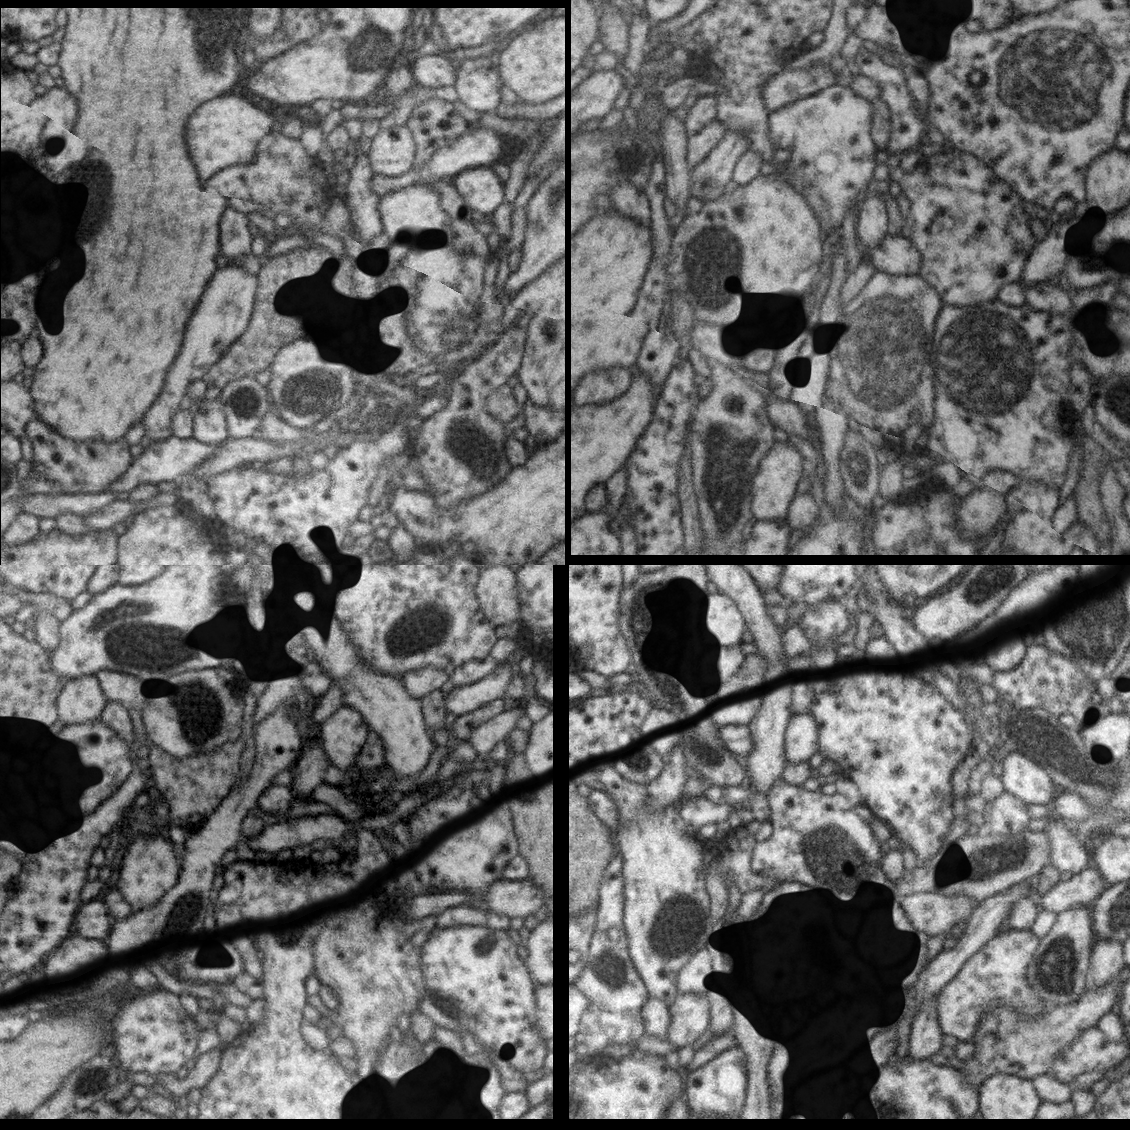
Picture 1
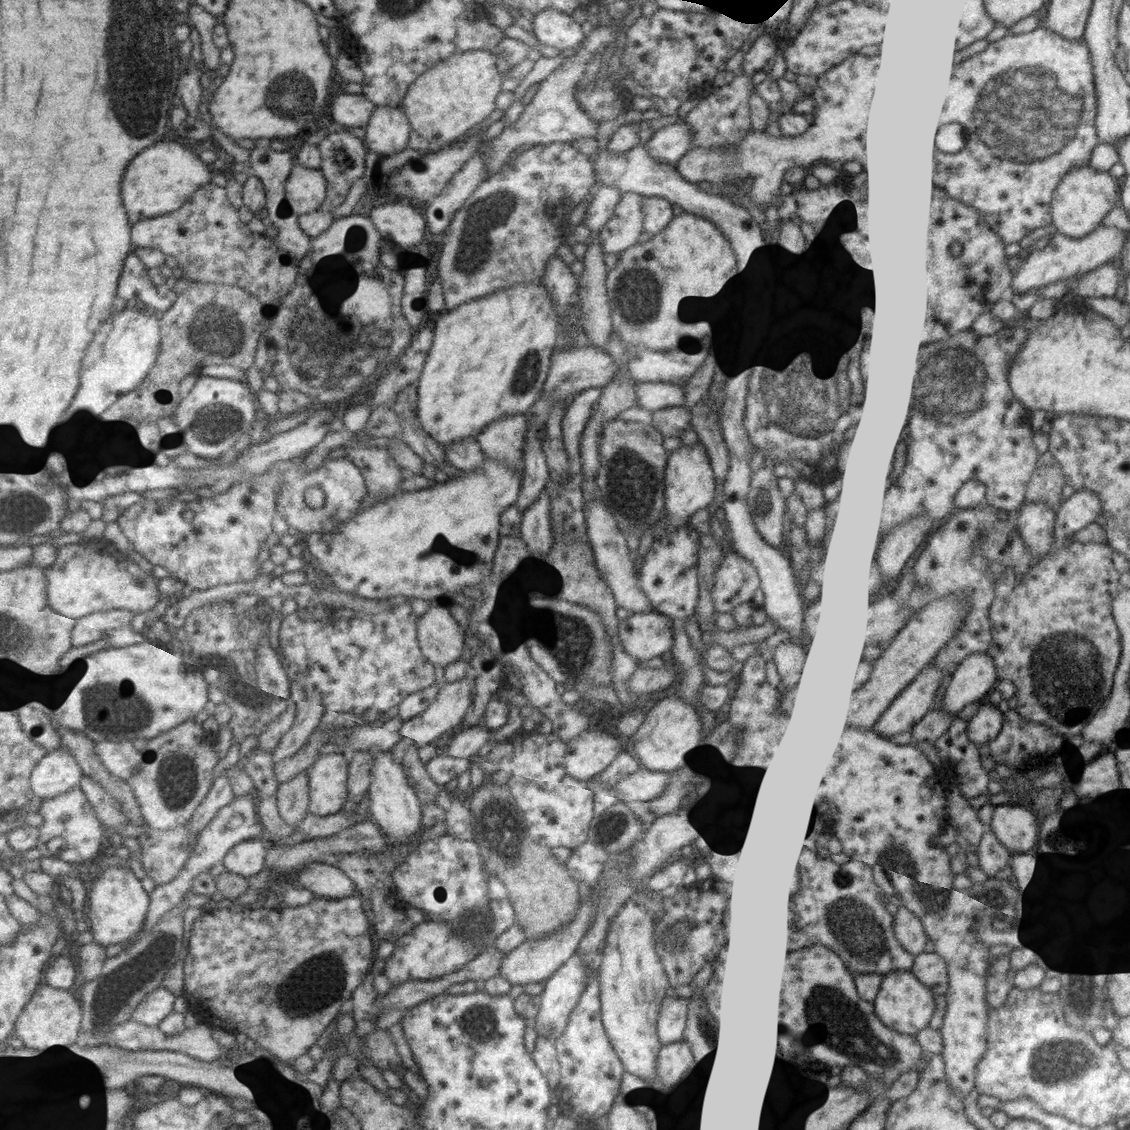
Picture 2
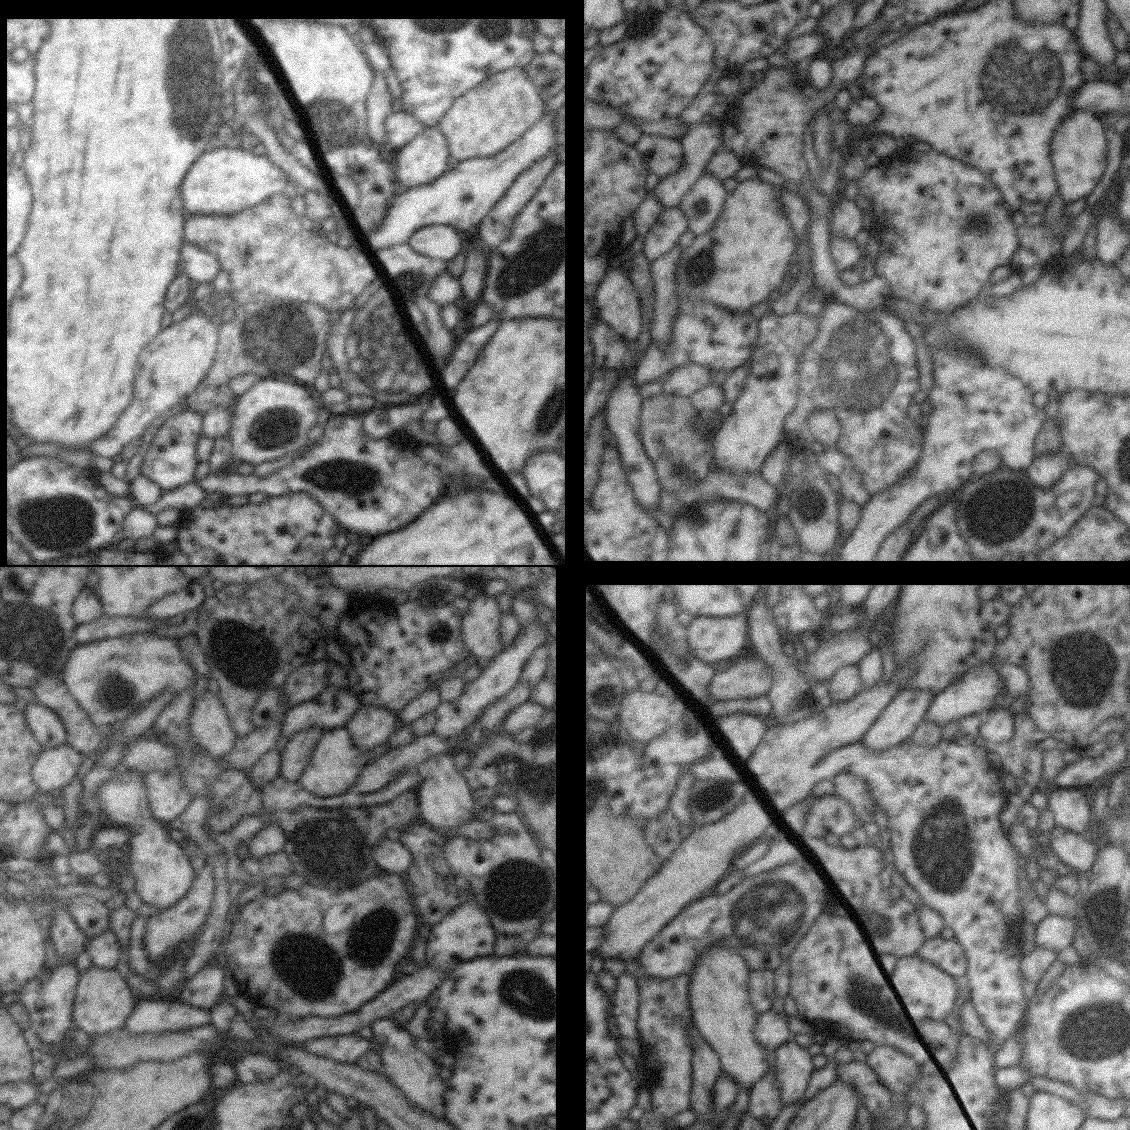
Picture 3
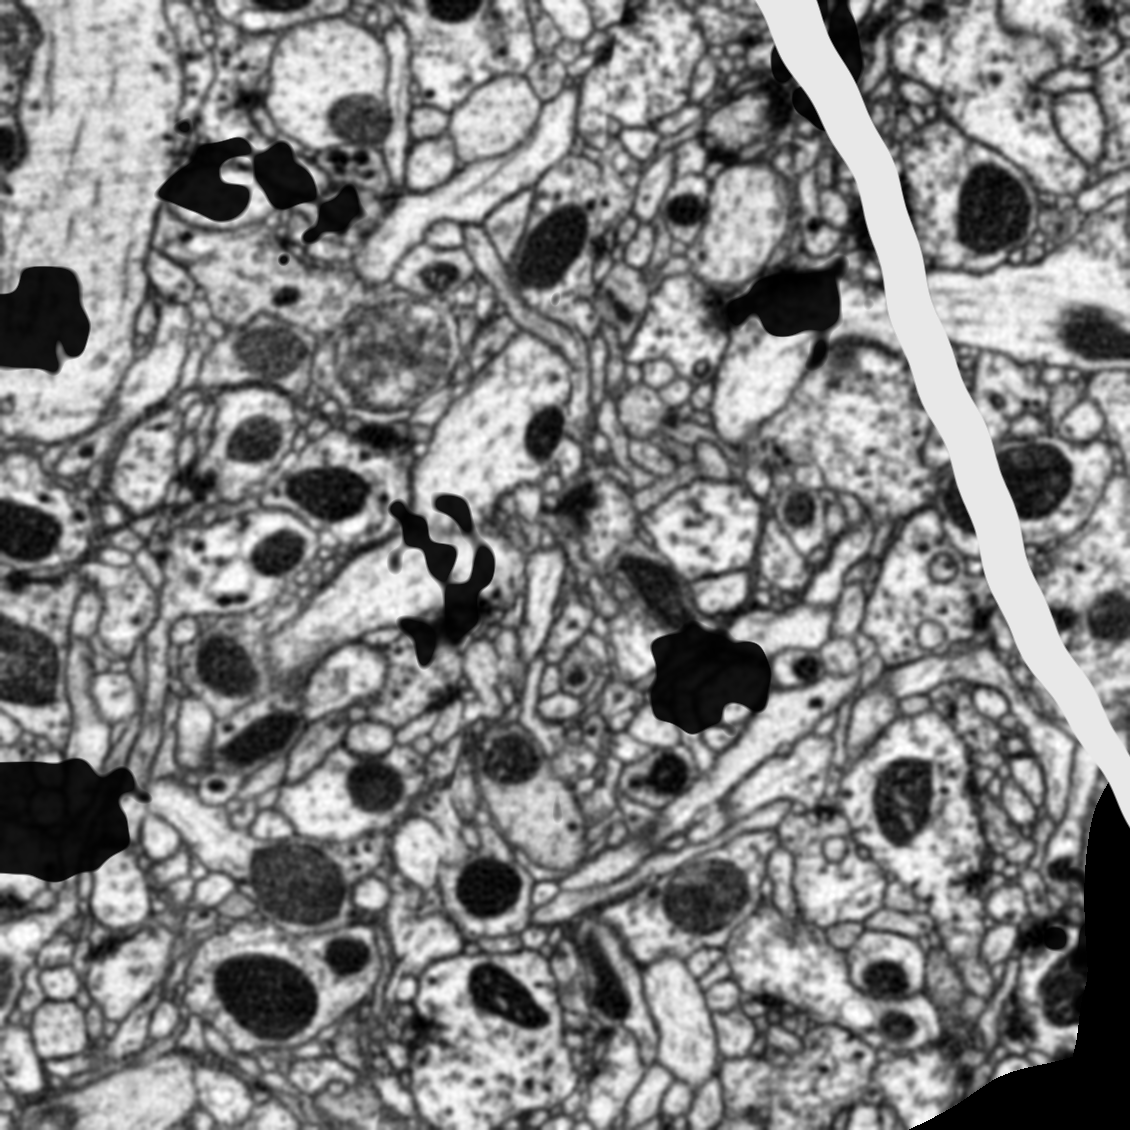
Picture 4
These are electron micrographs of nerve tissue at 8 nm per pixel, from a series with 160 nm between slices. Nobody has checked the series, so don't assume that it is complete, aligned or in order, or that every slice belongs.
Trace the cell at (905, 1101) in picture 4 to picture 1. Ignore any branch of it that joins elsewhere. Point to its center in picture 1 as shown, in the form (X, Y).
(918, 1100)

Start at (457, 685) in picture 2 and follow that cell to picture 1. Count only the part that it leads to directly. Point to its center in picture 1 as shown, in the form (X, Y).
(462, 700)

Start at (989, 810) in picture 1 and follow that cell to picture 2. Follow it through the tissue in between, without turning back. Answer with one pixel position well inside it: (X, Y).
(993, 856)

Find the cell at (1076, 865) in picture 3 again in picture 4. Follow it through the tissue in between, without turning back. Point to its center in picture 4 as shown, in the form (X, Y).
(1021, 811)

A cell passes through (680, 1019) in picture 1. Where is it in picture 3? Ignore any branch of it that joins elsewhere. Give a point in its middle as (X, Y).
(772, 1030)

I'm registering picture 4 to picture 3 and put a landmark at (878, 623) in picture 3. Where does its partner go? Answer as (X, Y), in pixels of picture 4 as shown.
(870, 586)

